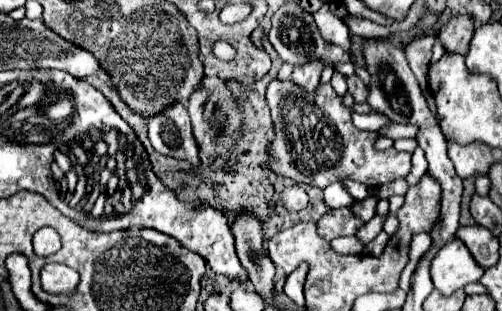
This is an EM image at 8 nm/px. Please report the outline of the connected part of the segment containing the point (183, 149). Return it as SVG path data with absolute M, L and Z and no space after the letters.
M174 105L168 113L160 113L160 117L150 117L148 137L158 153L178 161L188 161L194 169L198 167L198 145L194 141L190 117L184 105Z

